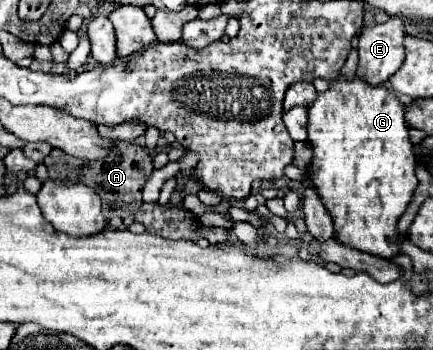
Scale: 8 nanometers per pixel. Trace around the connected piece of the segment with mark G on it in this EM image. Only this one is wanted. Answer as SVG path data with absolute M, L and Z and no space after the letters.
M337 76L329 82L325 92L317 94L317 100L309 106L309 144L313 148L313 162L309 166L309 178L321 194L321 200L335 224L335 238L361 252L369 252L381 258L391 258L399 252L397 240L405 238L397 232L395 224L405 212L407 202L417 186L415 176L415 152L409 140L409 126L405 122L405 106L385 84L371 86L359 76Z

